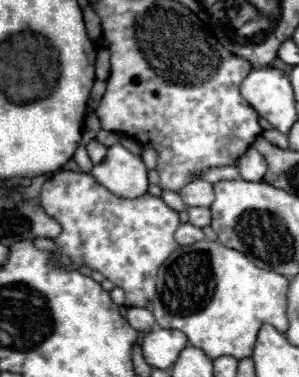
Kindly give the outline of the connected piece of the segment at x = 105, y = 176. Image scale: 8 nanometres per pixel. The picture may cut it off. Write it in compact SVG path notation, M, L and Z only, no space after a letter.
M122 144L110 146L106 158L90 172L102 186L122 198L138 198L148 188L146 166L140 156L126 150Z

